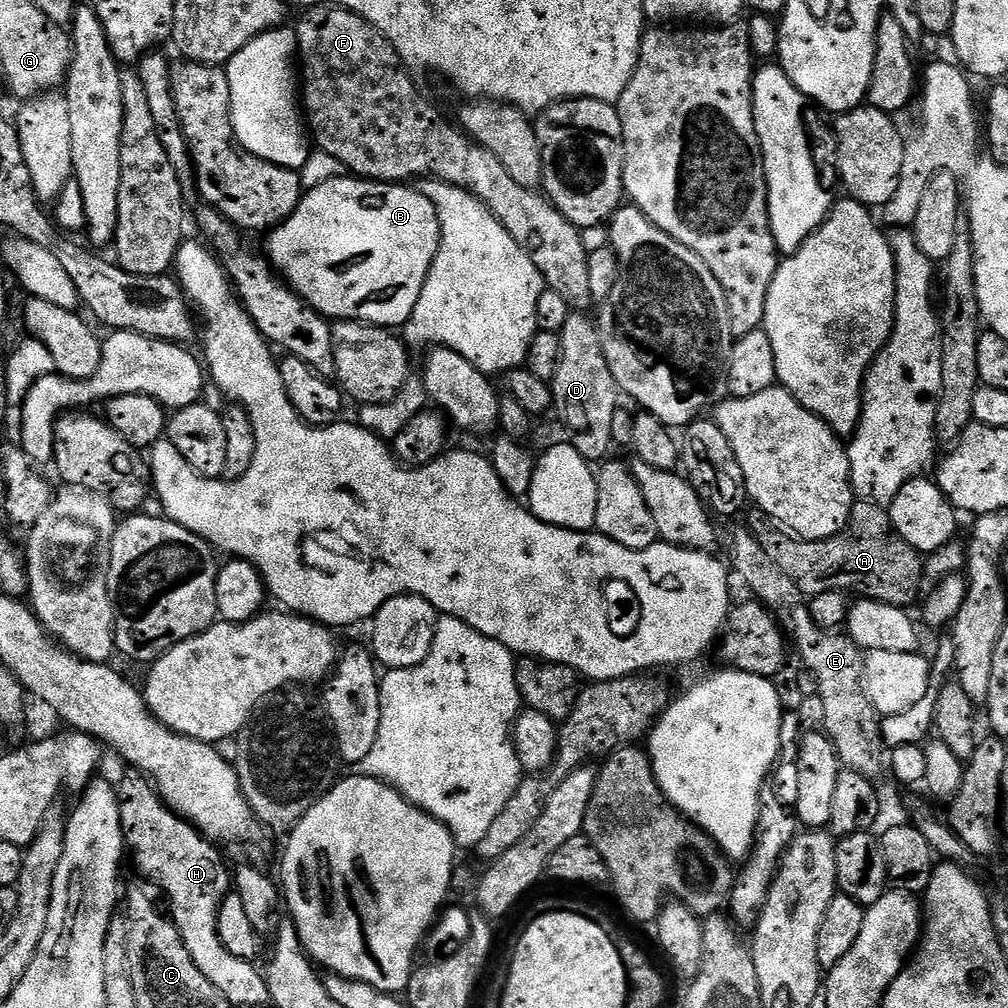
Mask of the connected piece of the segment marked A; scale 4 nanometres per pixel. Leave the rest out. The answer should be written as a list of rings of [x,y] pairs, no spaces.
[[[857,499],[853,503],[848,525],[838,534],[825,540],[801,540],[799,536],[789,532],[783,524],[772,520],[770,514],[766,514],[761,508],[753,507],[751,511],[746,520],[746,527],[754,534],[754,538],[758,538],[762,550],[766,550],[766,555],[777,564],[778,570],[782,570],[782,574],[786,574],[786,578],[790,578],[790,582],[794,582],[794,586],[798,586],[798,590],[806,598],[827,592],[845,594],[857,592],[855,594],[857,597],[877,600],[895,608],[907,609],[908,604],[917,603],[921,595],[920,583],[925,583],[926,580],[924,560],[921,553],[917,552],[914,546],[910,546],[910,542],[906,542],[902,534],[898,534],[898,530],[894,530],[887,507],[871,504],[869,500]]]

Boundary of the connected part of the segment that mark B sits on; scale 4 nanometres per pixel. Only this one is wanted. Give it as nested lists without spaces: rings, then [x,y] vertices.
[[[345,174],[338,176],[330,182],[322,182],[322,186],[314,186],[307,189],[300,197],[300,204],[290,214],[290,218],[278,227],[271,229],[267,233],[268,252],[267,259],[271,267],[277,273],[282,274],[289,288],[293,288],[316,312],[332,322],[342,320],[356,320],[360,324],[367,324],[377,328],[387,328],[389,330],[399,329],[407,324],[418,298],[422,294],[422,286],[426,282],[426,274],[434,262],[434,258],[440,249],[440,223],[436,207],[415,187],[405,186],[400,182],[377,182],[374,180],[362,180],[353,178]]]

